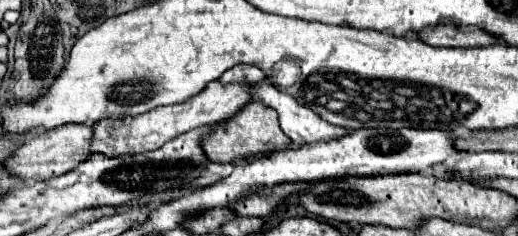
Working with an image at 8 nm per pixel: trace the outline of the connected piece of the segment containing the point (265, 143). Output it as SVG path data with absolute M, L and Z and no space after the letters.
M258 101L246 103L236 115L226 119L222 127L220 125L214 127L214 131L206 139L202 139L202 149L206 157L216 163L230 163L236 157L254 157L268 151L280 151L280 149L288 149L290 145L292 141L278 127L278 115L270 111L270 107Z

